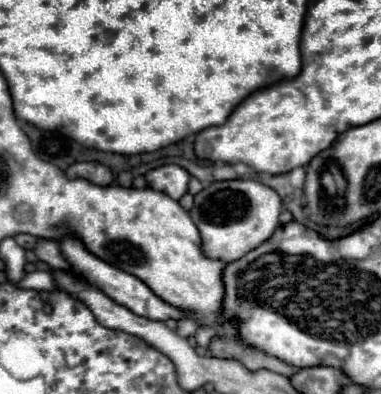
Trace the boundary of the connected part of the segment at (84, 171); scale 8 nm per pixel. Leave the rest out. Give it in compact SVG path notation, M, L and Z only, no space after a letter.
M77 162L77 164L69 166L65 174L69 178L83 178L83 180L89 180L99 186L109 186L113 182L111 170L99 162Z

